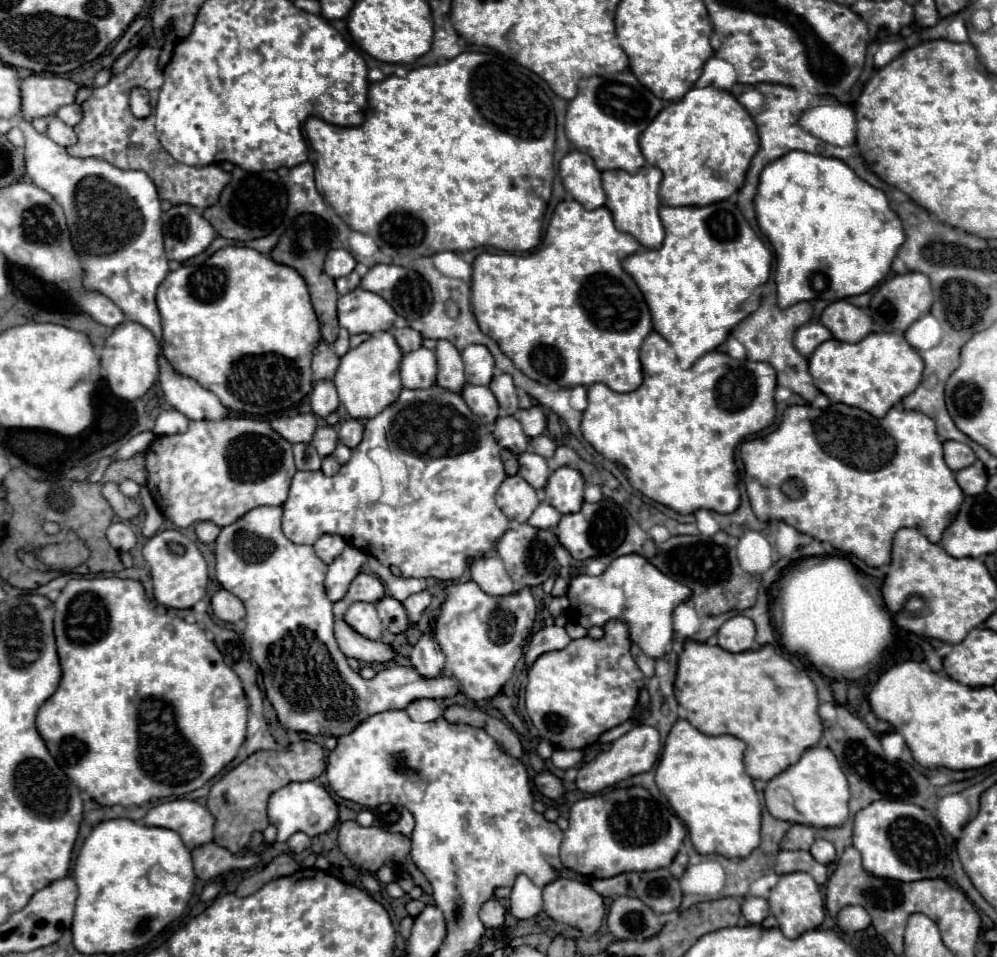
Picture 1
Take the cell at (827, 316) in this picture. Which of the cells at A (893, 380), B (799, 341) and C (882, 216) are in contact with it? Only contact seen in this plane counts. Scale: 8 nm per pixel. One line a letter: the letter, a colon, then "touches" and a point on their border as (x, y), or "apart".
A: touches (852, 341)
B: touches (826, 328)
C: touches (837, 300)

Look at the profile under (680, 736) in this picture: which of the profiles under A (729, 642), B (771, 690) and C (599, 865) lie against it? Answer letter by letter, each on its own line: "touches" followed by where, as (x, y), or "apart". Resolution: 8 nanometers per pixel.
A: apart
B: touches (723, 734)
C: touches (678, 817)

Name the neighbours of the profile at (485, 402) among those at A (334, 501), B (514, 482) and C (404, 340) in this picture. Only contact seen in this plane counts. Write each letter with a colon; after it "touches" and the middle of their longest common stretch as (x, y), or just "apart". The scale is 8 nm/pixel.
A: touches (473, 412)
B: apart
C: apart

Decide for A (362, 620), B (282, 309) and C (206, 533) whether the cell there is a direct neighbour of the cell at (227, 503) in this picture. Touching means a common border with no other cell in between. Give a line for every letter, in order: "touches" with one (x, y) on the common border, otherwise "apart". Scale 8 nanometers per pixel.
A: apart
B: touches (251, 416)
C: touches (207, 520)

